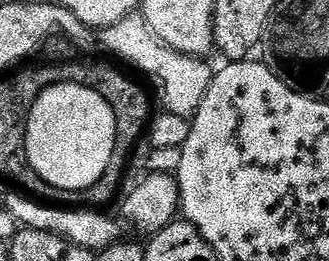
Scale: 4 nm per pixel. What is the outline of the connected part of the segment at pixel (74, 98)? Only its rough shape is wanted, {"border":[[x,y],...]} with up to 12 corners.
{"border":[[88,84],[42,90],[26,124],[29,167],[54,191],[91,189],[117,116]]}

